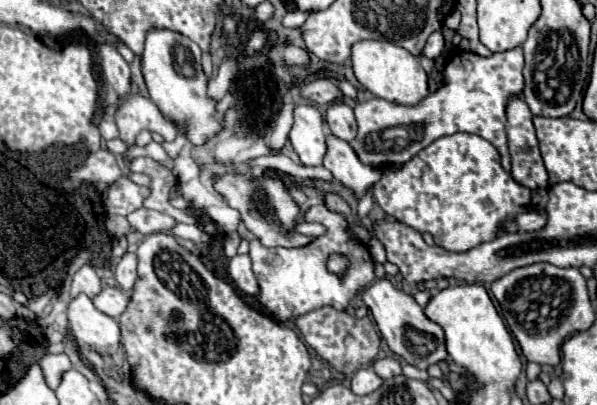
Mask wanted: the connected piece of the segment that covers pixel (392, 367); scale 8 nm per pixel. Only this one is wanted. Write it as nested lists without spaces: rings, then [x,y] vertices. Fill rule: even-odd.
[[[392,357],[374,361],[372,369],[374,369],[382,379],[392,379],[392,377],[402,375],[402,365],[400,365],[400,361],[398,361],[398,359],[392,359]]]

